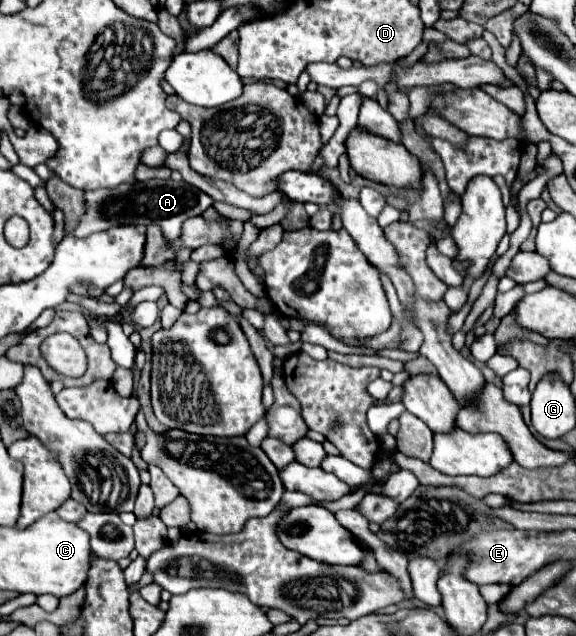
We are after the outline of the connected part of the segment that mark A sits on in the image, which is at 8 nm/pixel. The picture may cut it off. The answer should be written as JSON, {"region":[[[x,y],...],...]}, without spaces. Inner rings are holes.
{"region":[[[147,180],[147,182],[135,182],[135,184],[121,184],[113,190],[99,190],[99,192],[87,192],[87,210],[81,218],[81,224],[75,228],[73,236],[83,238],[93,232],[107,230],[111,226],[119,224],[157,224],[163,230],[163,236],[167,240],[177,240],[181,234],[181,224],[191,218],[199,216],[203,210],[207,210],[213,204],[213,198],[205,192],[193,188],[187,182],[175,182],[175,180]]]}

